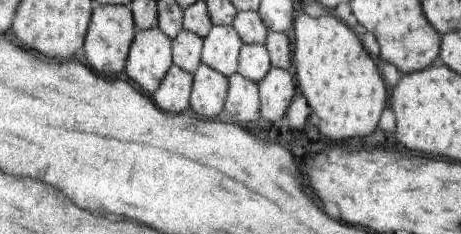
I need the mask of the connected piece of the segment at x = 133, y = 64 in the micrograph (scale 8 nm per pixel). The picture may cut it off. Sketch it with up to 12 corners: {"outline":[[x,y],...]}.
{"outline":[[141,30],[125,73],[153,95],[174,64],[173,39]]}

